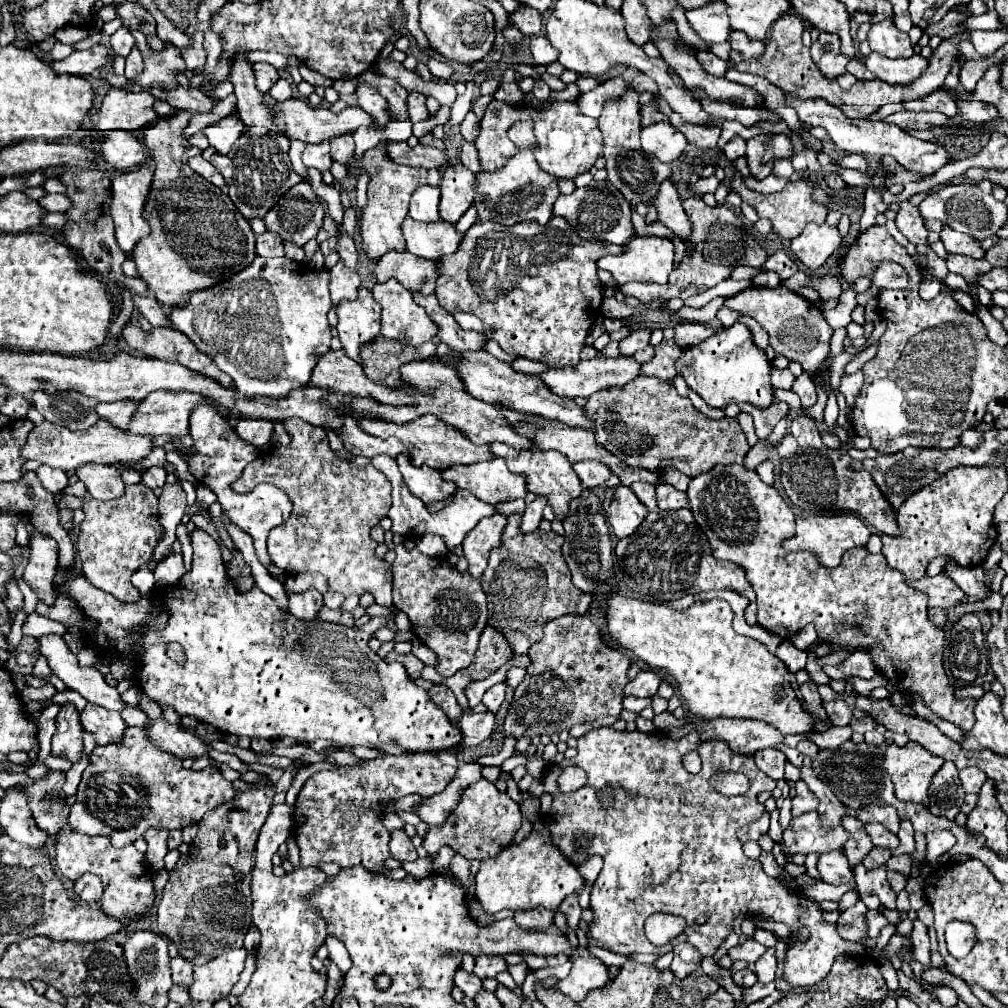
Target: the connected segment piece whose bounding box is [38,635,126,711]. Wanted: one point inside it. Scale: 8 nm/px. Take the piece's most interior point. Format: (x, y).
(88, 682)

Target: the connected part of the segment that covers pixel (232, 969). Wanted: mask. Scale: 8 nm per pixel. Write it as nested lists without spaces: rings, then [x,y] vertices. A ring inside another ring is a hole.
[[[232,949],[202,967],[194,967],[194,983],[190,985],[190,997],[194,1001],[218,1001],[228,997],[230,989],[236,985],[240,973],[244,971],[246,949]]]

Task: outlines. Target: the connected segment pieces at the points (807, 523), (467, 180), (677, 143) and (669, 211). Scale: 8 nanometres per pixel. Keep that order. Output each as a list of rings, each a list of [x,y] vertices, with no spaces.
[[[852,513],[846,515],[832,515],[832,517],[824,517],[824,515],[798,515],[796,517],[796,537],[786,539],[782,545],[788,551],[810,551],[812,555],[816,555],[818,563],[826,569],[834,569],[838,567],[842,555],[852,549],[852,547],[864,547],[870,539],[870,529],[864,525],[862,519],[858,519]]]
[[[450,163],[442,171],[440,183],[440,217],[456,223],[474,201],[474,173],[462,163]]]
[[[668,121],[654,123],[642,129],[642,149],[664,163],[676,161],[688,147],[686,137]]]
[[[664,181],[660,187],[658,197],[652,201],[652,205],[658,211],[658,221],[662,221],[668,229],[674,231],[674,235],[686,243],[688,253],[692,253],[694,245],[690,241],[692,235],[692,223],[686,217],[684,209],[682,209],[682,201],[678,197],[678,191],[674,187],[672,181]]]

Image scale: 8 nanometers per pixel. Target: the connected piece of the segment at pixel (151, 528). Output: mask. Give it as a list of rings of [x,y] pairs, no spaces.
[[[138,483],[128,485],[120,499],[86,499],[82,511],[86,519],[78,531],[78,555],[86,579],[120,601],[138,601],[140,593],[130,577],[144,565],[150,565],[150,571],[154,571],[156,563],[152,563],[152,555],[164,535],[164,527],[158,521],[158,497],[150,487]]]

